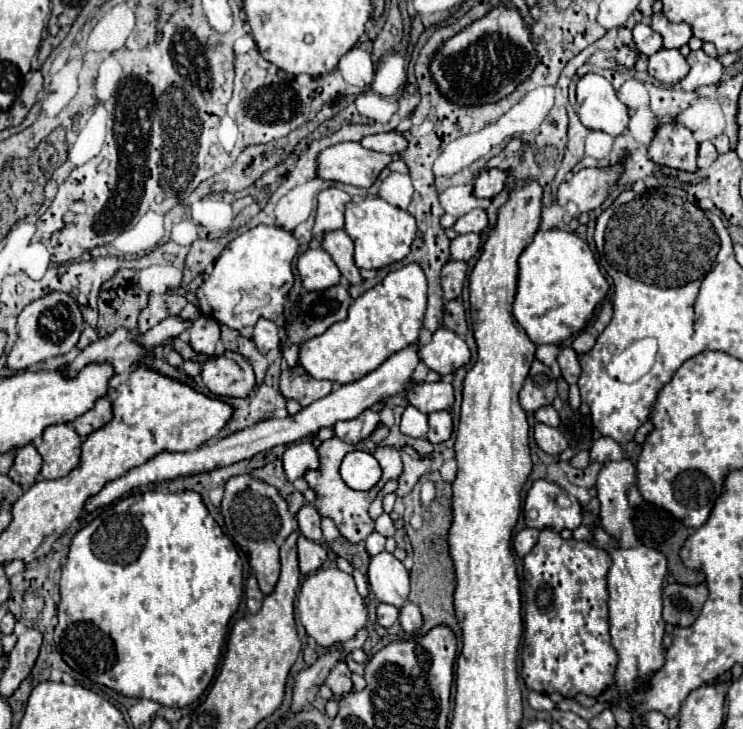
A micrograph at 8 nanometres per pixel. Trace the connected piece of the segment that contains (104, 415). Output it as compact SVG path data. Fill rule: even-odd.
M105 396L105 398L99 398L97 404L85 412L83 416L79 416L73 426L77 430L77 434L85 440L93 430L99 430L101 426L109 424L113 420L113 402Z

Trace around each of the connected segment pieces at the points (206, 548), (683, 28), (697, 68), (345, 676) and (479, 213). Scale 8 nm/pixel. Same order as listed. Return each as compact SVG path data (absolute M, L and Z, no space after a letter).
M141 492L131 494L119 500L109 510L103 510L97 518L93 518L87 526L83 526L75 538L71 540L67 564L61 570L61 604L57 606L59 624L55 626L55 644L63 660L75 670L85 674L89 680L97 684L105 684L107 688L127 696L127 698L149 698L159 702L161 706L185 708L193 704L211 684L217 664L220 661L223 646L226 643L227 626L231 616L237 612L241 596L243 596L243 566L235 544L223 534L215 518L205 508L201 494L197 492Z
M653 14L651 28L663 36L663 46L665 48L681 48L693 36L689 24L685 24L685 22L681 22L681 24L669 22L663 14Z
M695 50L687 56L691 72L681 80L683 90L695 90L699 86L719 84L723 78L723 64L717 58L707 56L703 50Z
M341 660L337 662L337 666L329 672L325 684L333 690L333 694L339 698L339 696L345 696L353 690L353 682L351 682L351 672L347 668L347 664Z
M475 208L475 210L471 210L469 214L465 214L465 216L461 216L457 222L455 222L455 230L459 232L459 234L469 234L469 232L473 232L473 234L481 234L485 228L487 228L487 214L485 214L485 210L481 210L481 208Z

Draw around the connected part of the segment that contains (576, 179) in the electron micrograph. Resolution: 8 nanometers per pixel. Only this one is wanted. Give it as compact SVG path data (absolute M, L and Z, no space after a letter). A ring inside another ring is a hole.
M621 166L603 168L603 170L583 168L569 182L561 182L557 190L557 204L561 208L567 208L569 202L573 202L573 216L567 212L565 222L601 206L603 200L607 198L609 188L617 182L619 176L621 176Z

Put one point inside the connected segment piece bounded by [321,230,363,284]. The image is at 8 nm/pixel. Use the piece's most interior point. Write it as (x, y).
(340, 247)

